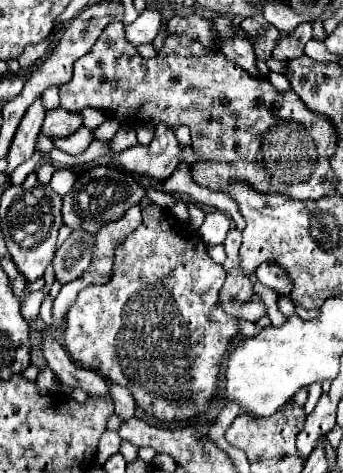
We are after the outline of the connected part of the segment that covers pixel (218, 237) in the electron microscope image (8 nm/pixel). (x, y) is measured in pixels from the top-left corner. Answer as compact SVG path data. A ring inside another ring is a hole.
M212 211L204 219L204 223L200 227L200 235L206 241L206 245L220 245L220 243L224 243L230 227L232 227L230 219L224 213Z

